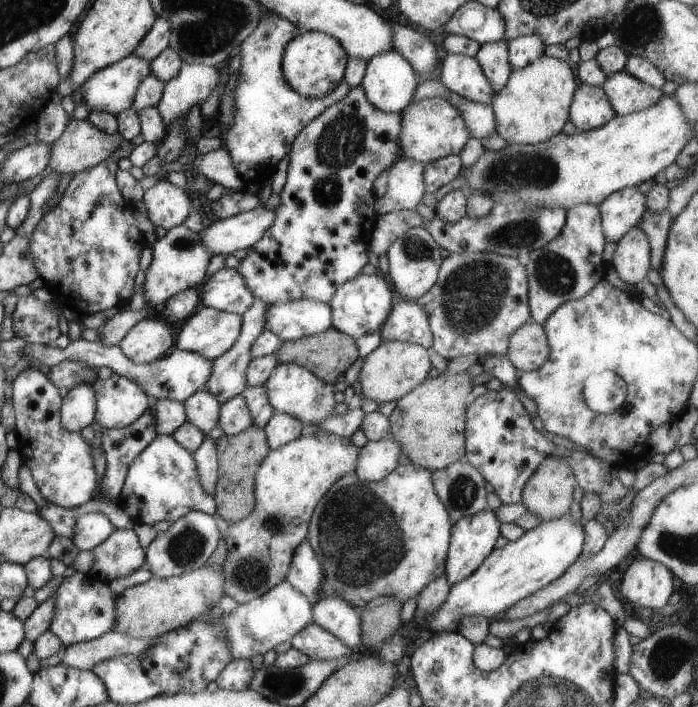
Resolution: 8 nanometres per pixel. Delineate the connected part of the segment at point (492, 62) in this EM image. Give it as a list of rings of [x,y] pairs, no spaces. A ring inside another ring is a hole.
[[[494,40],[494,42],[482,44],[475,56],[492,90],[496,93],[506,86],[513,71],[510,66],[508,47],[507,40]]]

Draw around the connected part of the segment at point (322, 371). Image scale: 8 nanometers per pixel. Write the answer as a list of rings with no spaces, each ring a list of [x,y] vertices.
[[[334,327],[314,334],[314,336],[304,336],[294,340],[283,341],[280,344],[280,348],[274,352],[274,356],[278,358],[278,364],[297,364],[302,368],[307,368],[312,374],[330,384],[337,384],[336,378],[340,374],[345,374],[346,370],[359,357],[356,339]]]

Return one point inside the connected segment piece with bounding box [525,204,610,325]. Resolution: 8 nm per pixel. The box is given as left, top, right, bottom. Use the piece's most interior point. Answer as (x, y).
(566, 268)

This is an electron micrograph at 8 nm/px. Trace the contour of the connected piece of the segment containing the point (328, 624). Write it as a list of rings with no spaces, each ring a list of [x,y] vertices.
[[[324,595],[324,600],[312,607],[312,622],[334,634],[348,648],[359,649],[362,610],[340,596]]]

